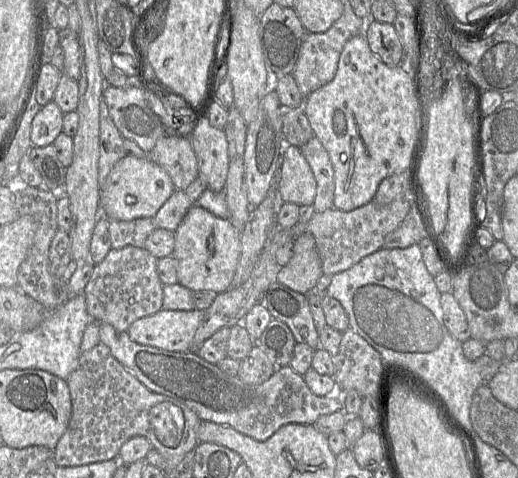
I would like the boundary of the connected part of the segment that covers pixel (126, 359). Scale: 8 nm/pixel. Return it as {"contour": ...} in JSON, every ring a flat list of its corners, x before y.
{"contour":[[98,322,98,324,100,342,106,345,112,356,147,389,180,401,202,421,228,425,257,441,266,441,283,425,289,423,313,425,322,415,343,411,342,391,336,391,332,396,317,396,309,389,304,377,289,365,277,367,273,375,265,382,250,385,241,381,237,375,228,375,216,365,205,361,197,355,197,352,166,351,141,345,132,341,127,331,117,330,105,322]]}

